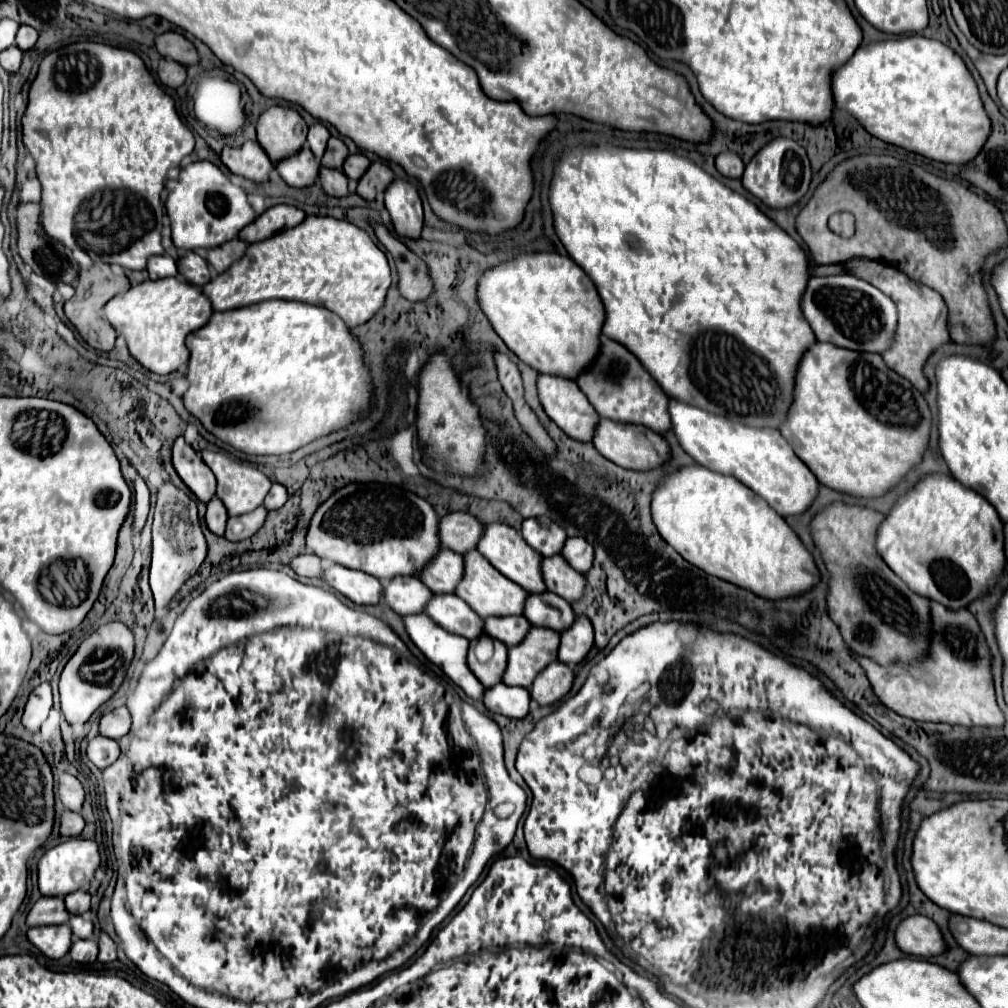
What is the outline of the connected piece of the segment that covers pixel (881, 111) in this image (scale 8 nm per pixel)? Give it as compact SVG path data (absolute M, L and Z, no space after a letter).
M921 35L859 47L855 55L833 73L833 99L837 109L849 111L871 135L941 163L965 165L973 161L991 135L991 119L965 61L945 43Z

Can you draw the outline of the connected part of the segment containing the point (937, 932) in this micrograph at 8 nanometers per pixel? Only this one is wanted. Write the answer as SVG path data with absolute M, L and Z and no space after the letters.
M913 915L901 921L895 931L895 941L901 951L925 959L947 951L941 929L933 919L923 915Z

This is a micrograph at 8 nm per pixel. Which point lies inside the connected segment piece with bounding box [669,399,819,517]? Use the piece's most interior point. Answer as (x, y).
(761, 459)

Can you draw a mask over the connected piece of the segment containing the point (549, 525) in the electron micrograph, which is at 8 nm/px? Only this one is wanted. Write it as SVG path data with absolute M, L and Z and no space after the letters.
M535 517L523 521L523 539L543 557L551 557L561 553L563 541L567 539L567 533L563 527L555 525L549 517Z

